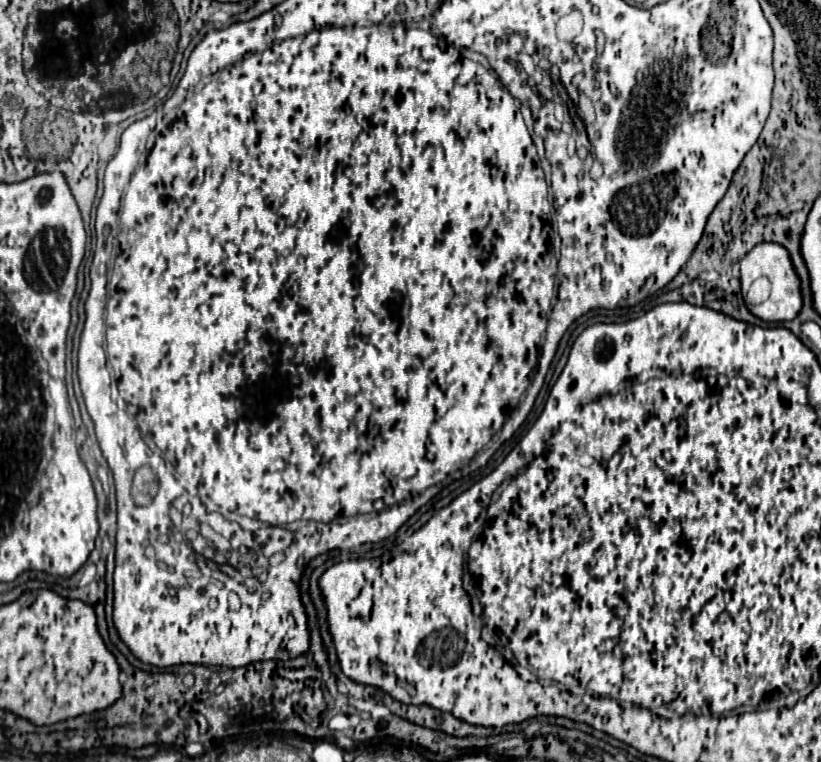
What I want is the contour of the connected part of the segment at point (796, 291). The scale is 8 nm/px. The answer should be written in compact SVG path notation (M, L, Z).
M762 242L758 246L754 246L740 262L740 286L742 286L742 294L746 294L748 286L760 278L760 276L766 276L770 282L772 282L772 294L768 298L768 302L762 302L758 306L750 306L748 310L762 318L762 320L768 320L768 322L786 322L786 320L792 320L796 318L796 314L800 312L802 308L802 294L800 294L800 280L794 272L794 266L788 258L788 252L784 246L780 244L774 244L774 242Z

